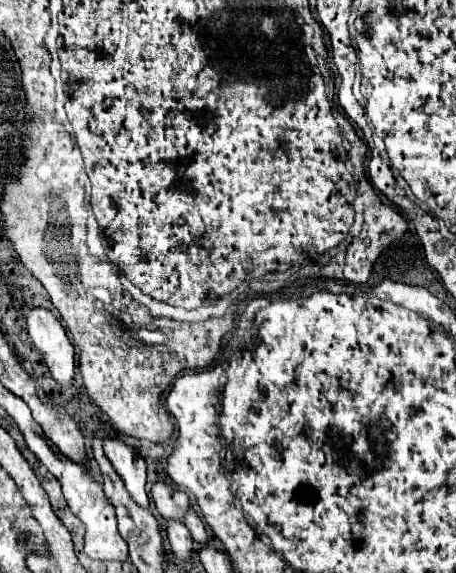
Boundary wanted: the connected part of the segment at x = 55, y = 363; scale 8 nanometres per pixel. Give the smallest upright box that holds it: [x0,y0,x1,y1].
[27,308,75,384]

